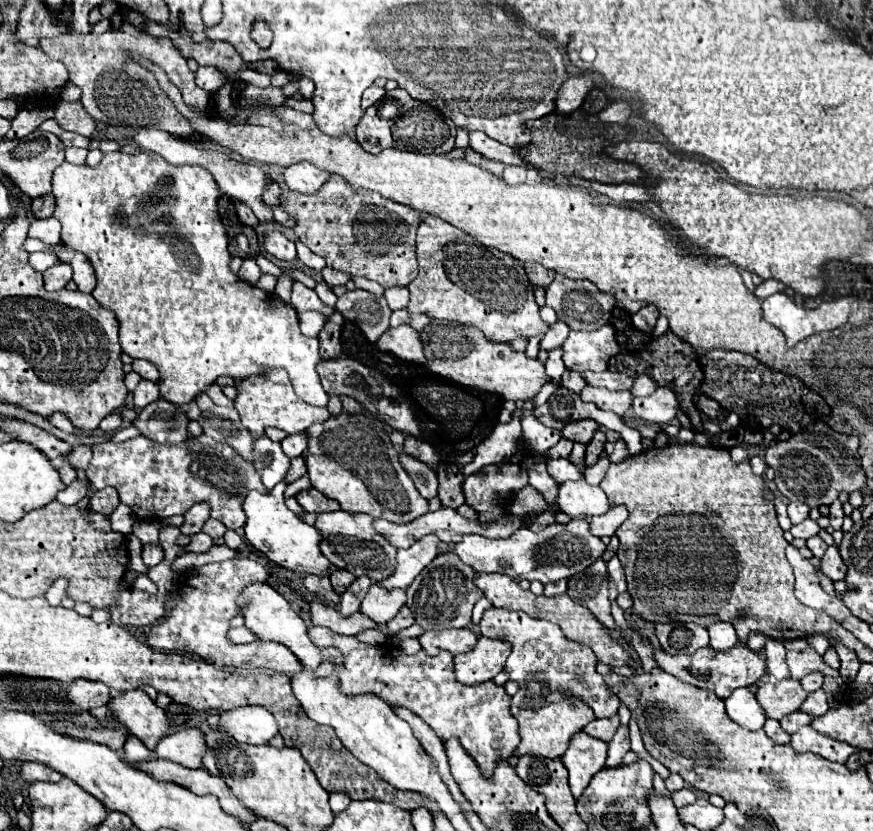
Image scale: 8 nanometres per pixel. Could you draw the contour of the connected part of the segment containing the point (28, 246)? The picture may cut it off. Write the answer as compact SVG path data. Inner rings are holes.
M26 238L26 242L24 242L24 250L28 250L28 252L52 252L52 254L56 254L56 250L54 250L54 246L48 246L48 244L44 244L42 240L36 240L36 238Z

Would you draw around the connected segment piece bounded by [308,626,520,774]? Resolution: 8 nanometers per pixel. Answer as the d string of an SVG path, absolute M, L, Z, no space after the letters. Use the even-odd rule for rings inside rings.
M312 626L308 630L308 636L312 638L312 642L316 642L316 646L320 646L320 648L336 646L344 654L344 672L340 674L340 688L346 694L374 692L388 704L396 704L396 706L404 706L404 708L412 710L432 730L436 730L440 740L448 740L450 736L456 736L462 742L464 750L468 750L468 754L472 754L472 758L480 764L484 774L492 774L496 762L500 758L508 760L514 754L516 746L520 744L518 722L510 714L510 696L504 692L504 686L496 686L494 682L482 682L476 686L460 684L452 670L452 654L442 652L438 656L428 656L424 650L420 650L414 656L406 656L400 648L396 648L392 644L382 644L376 648L376 646L360 642L356 636L342 636L324 626Z

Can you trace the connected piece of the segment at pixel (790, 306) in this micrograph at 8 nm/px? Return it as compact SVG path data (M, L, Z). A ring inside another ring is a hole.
M784 292L772 294L768 298L762 300L762 312L764 312L764 320L774 324L776 328L780 328L786 336L786 346L792 348L796 346L800 340L816 334L816 332L824 332L824 330L834 330L842 324L848 322L848 316L852 312L852 300L850 298L838 298L838 300L830 300L820 304L818 308L804 308L800 304L796 304L792 298L788 298Z

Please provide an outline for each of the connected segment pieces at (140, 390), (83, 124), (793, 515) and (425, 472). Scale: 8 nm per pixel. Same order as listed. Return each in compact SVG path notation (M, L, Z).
M140 380L138 388L134 390L134 404L136 404L138 408L142 408L144 404L156 400L158 396L160 396L158 384L152 384L152 382L148 382L148 380Z
M60 102L54 110L56 122L70 132L82 134L90 138L96 130L96 120L90 118L90 114L80 106L80 102Z
M790 502L788 504L788 516L790 516L792 524L798 524L798 522L806 520L808 512L810 512L810 508L804 502Z
M402 452L402 464L404 464L404 470L410 474L410 478L414 480L418 492L430 500L436 496L438 492L438 478L436 478L436 472L428 466L424 466L420 460L416 458L410 458Z

